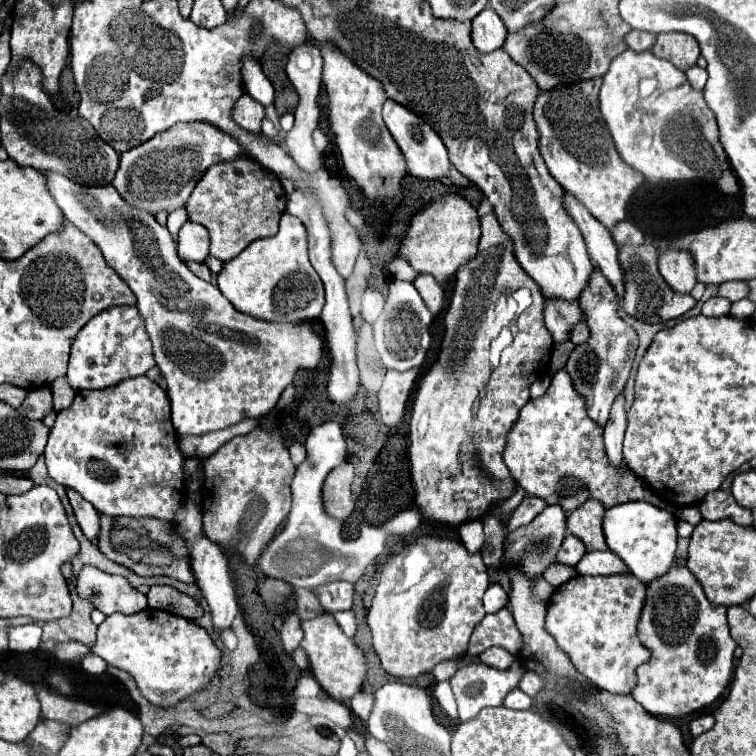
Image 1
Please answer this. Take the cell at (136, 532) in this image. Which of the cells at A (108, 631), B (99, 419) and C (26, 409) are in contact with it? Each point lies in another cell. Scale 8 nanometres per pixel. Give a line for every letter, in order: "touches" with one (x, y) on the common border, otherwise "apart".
A: apart
B: touches (135, 516)
C: apart

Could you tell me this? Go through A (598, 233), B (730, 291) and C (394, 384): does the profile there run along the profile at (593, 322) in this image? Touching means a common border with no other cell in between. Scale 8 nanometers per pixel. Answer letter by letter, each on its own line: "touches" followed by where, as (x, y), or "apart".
A: touches (608, 280)
B: apart
C: apart

